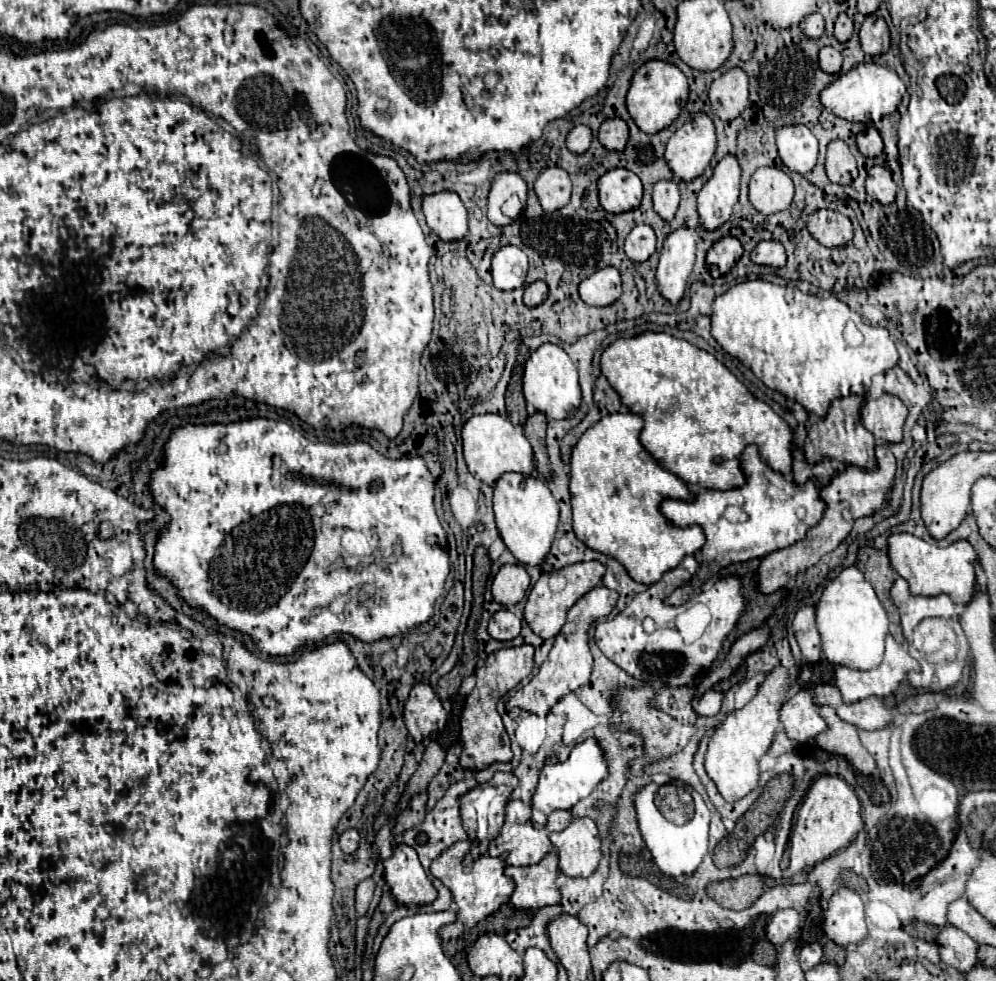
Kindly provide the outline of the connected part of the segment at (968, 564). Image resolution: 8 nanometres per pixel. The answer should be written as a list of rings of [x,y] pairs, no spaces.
[[[896,533],[888,541],[888,555],[892,567],[910,583],[912,595],[950,595],[956,605],[968,605],[976,589],[978,555],[968,541],[956,541],[948,547],[930,545],[910,533]]]

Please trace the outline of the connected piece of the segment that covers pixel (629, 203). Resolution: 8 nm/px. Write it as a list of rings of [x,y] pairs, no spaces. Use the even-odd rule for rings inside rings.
[[[610,169],[598,181],[600,205],[608,213],[638,209],[642,201],[642,181],[628,169]]]

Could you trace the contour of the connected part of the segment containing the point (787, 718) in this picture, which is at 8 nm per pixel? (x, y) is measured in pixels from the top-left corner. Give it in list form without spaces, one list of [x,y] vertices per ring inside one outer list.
[[[806,689],[798,691],[782,705],[780,721],[788,739],[796,743],[806,743],[818,733],[826,731],[826,721],[818,715],[818,707],[812,701],[812,693]]]

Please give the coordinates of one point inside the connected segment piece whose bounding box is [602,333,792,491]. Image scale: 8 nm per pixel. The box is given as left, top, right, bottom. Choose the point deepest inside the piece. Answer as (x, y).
(695, 411)

